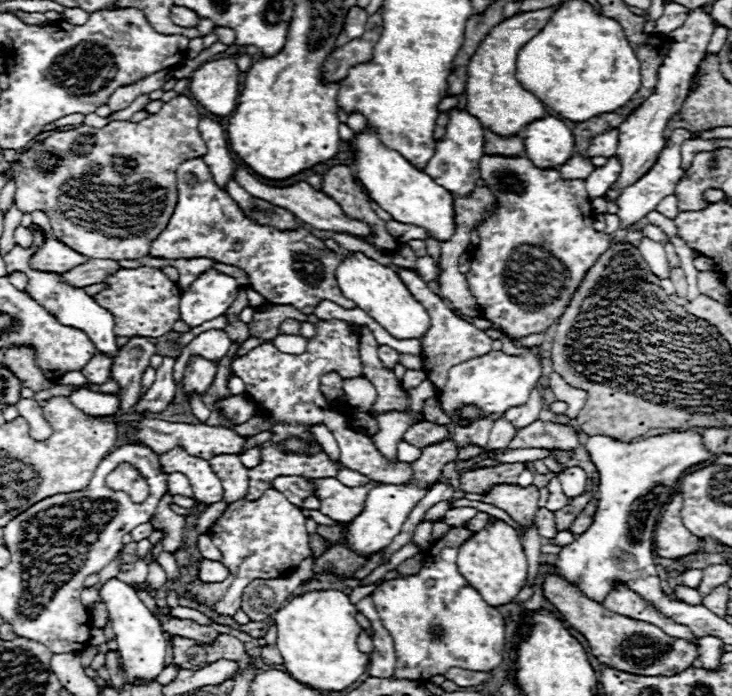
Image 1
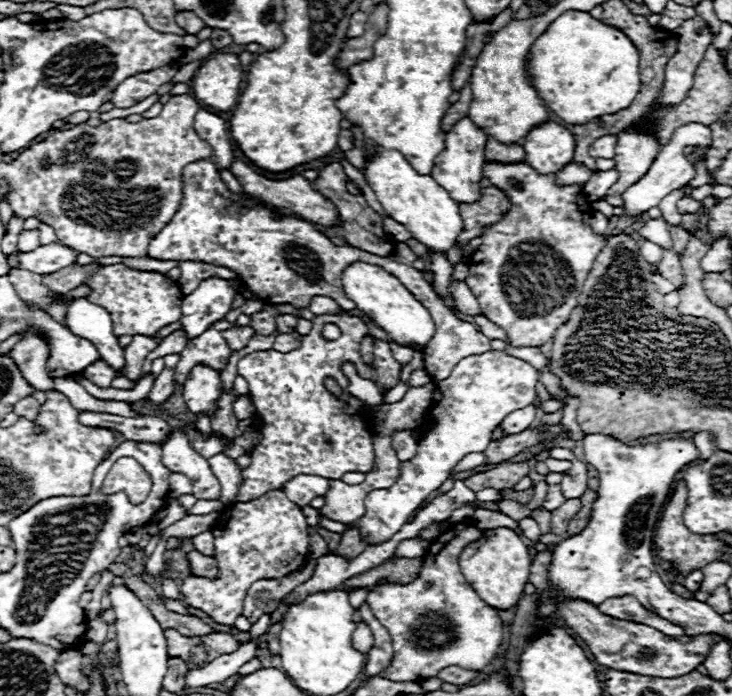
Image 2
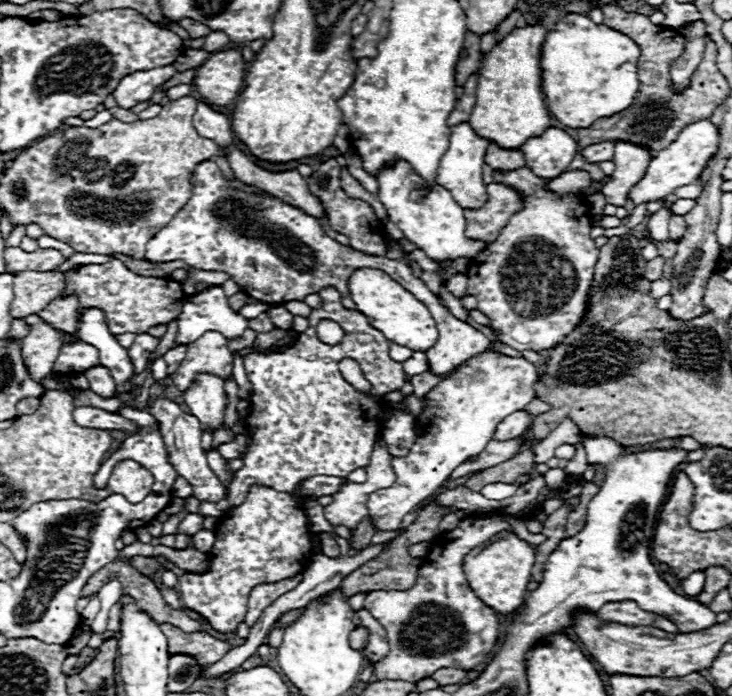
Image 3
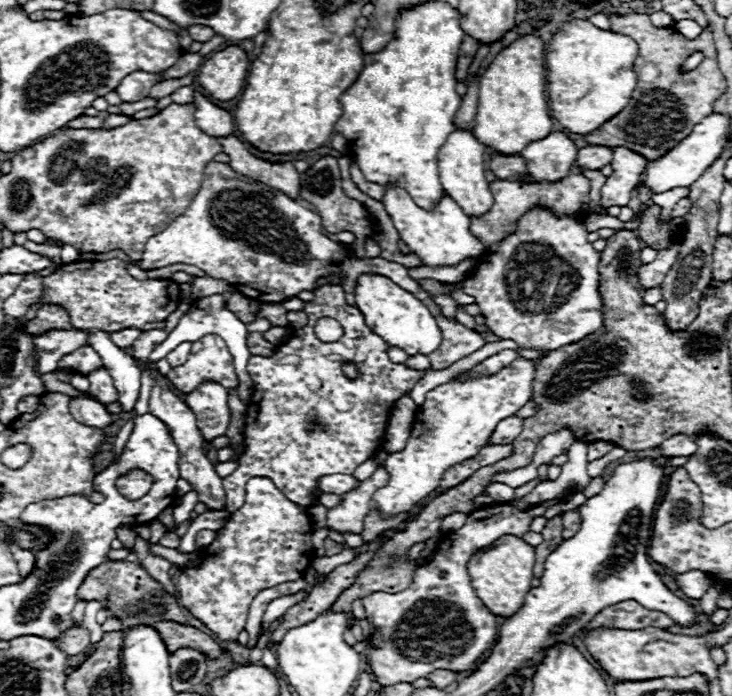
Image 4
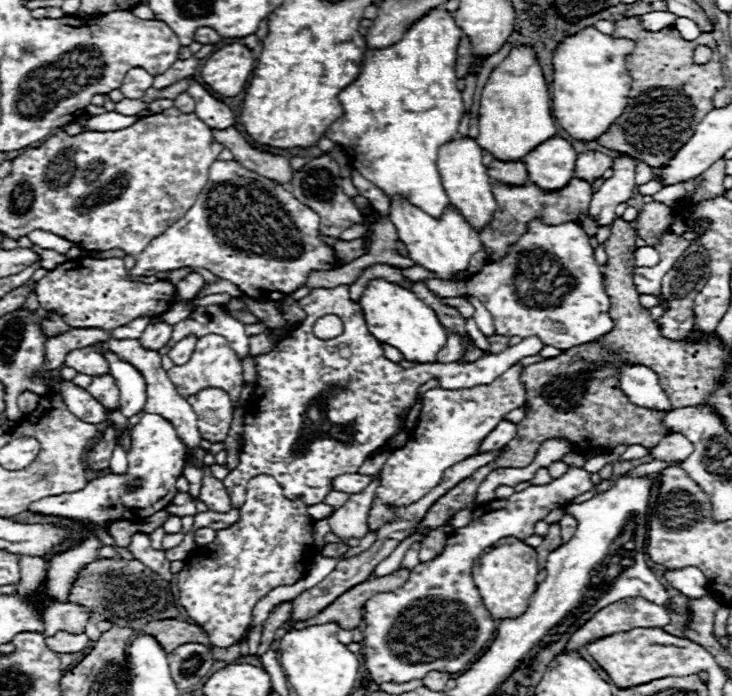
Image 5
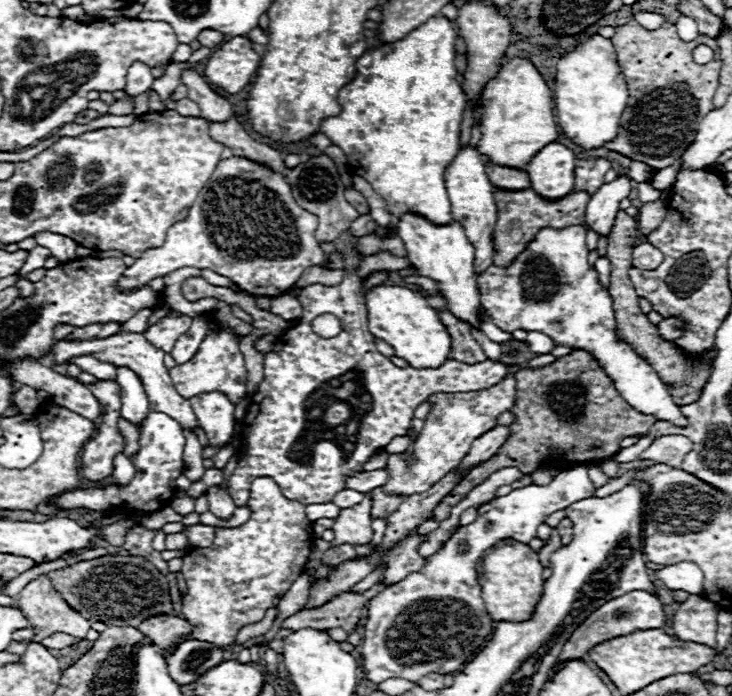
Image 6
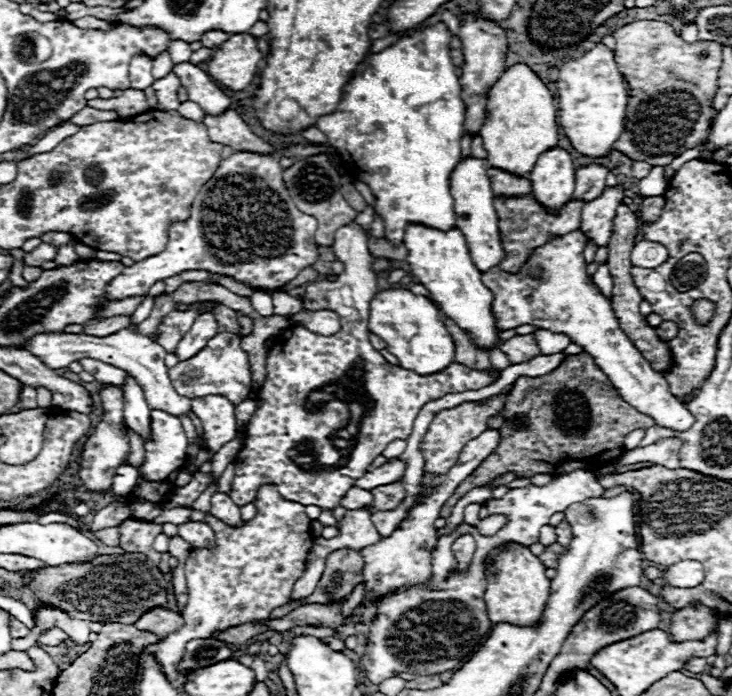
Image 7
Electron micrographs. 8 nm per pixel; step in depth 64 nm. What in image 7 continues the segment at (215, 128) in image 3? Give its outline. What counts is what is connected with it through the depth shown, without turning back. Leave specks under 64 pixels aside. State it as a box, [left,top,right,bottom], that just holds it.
[172,62,230,114]

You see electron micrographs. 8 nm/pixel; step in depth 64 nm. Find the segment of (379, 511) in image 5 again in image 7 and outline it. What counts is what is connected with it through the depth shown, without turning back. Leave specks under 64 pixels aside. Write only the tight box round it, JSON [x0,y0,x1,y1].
[372,482,406,510]

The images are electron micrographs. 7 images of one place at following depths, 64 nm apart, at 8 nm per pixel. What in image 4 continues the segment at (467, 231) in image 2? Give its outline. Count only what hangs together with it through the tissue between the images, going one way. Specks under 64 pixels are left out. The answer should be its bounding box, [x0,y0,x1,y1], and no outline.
[472,174,590,252]

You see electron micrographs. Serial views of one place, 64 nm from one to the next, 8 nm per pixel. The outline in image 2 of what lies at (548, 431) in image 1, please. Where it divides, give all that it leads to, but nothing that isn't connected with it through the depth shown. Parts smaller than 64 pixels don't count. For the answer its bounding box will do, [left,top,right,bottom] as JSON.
[484,430,544,464]

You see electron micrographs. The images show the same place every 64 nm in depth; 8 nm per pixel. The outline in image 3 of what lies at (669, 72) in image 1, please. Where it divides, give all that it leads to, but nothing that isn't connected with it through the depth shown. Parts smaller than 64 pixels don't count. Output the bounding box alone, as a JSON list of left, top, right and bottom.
[602,22,706,206]

